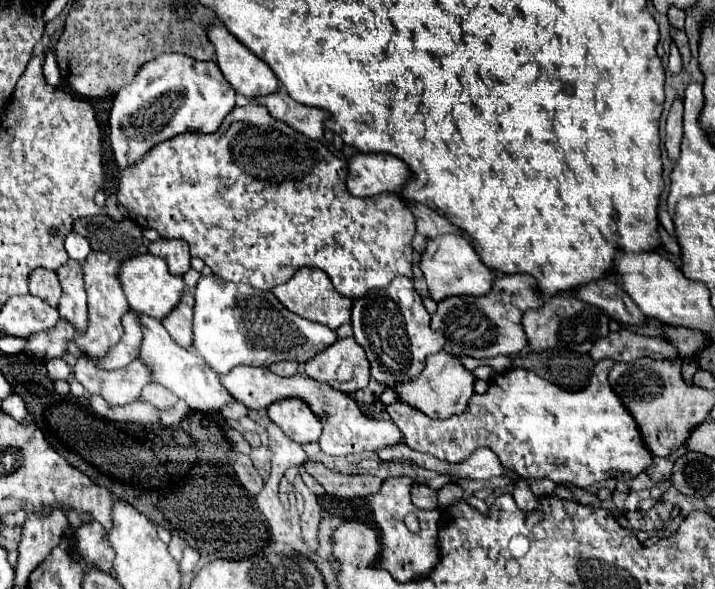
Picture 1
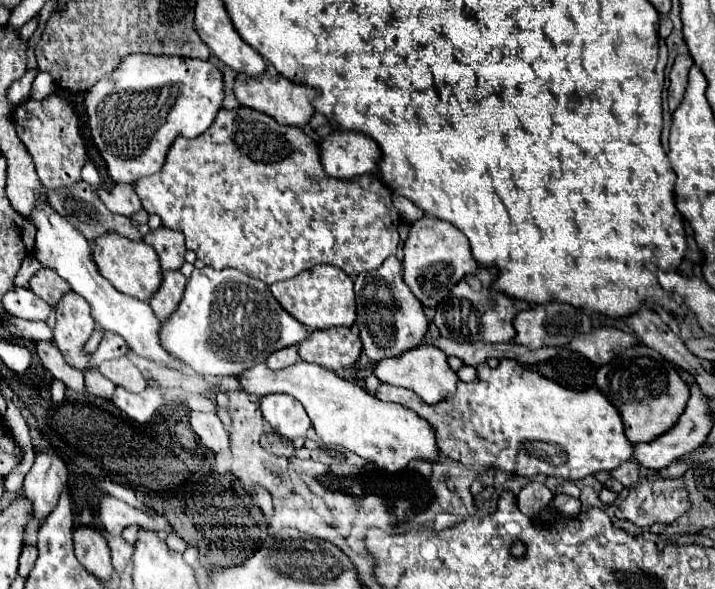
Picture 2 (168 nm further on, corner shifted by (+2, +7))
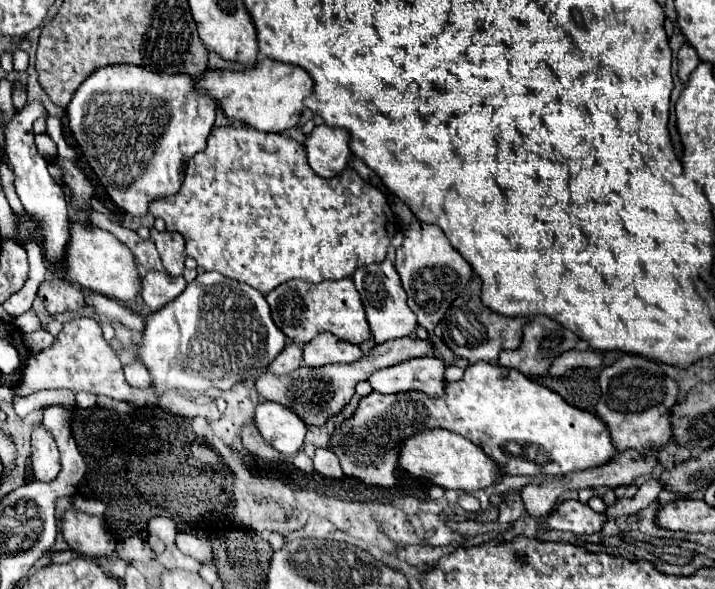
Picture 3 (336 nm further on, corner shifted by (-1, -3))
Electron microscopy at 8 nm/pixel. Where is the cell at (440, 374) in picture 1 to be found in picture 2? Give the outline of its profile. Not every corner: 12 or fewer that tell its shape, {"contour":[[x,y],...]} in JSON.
{"contour":[[433,344],[381,360],[373,374],[427,404],[455,394],[457,374]]}

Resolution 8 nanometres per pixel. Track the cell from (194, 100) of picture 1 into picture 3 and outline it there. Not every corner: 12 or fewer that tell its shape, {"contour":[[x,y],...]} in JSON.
{"contour":[[98,68],[66,112],[114,204],[146,216],[206,148],[190,76]]}

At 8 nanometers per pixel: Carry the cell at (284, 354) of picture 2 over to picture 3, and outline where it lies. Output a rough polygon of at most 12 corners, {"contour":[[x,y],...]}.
{"contour":[[288,340],[268,372],[290,374],[302,366],[302,348]]}

